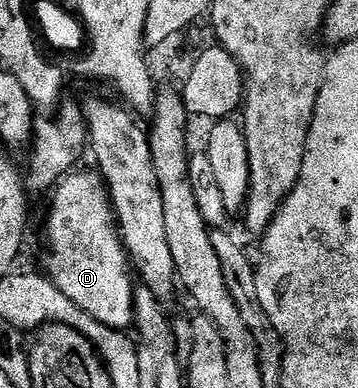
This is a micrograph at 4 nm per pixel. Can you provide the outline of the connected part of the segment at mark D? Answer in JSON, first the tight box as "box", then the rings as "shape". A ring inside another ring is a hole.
{"box":[46,170,135,329],"shape":[[[95,170],[72,171],[60,179],[52,196],[47,220],[46,275],[95,320],[107,327],[128,329],[134,323],[135,282],[102,175]]]}

